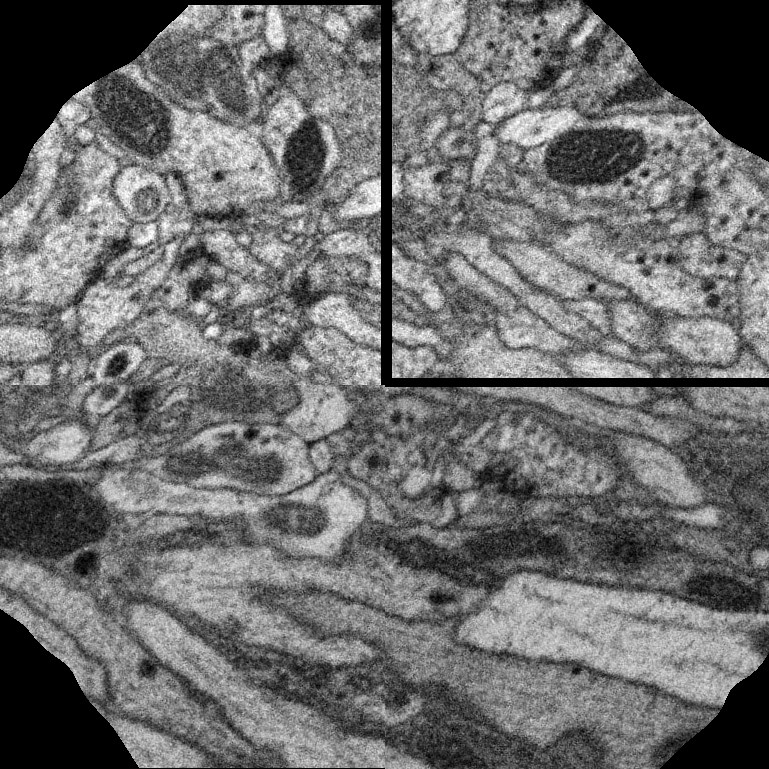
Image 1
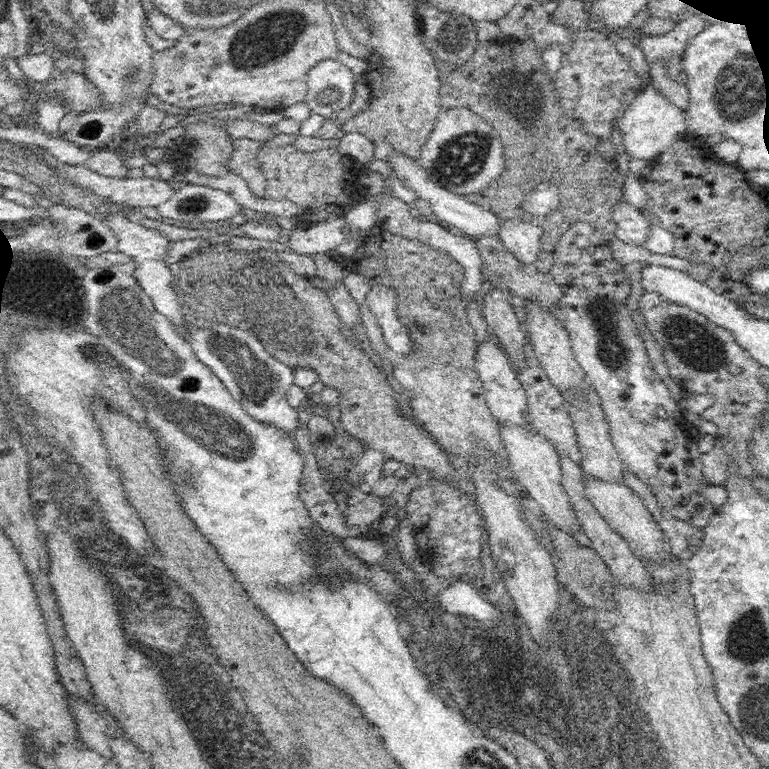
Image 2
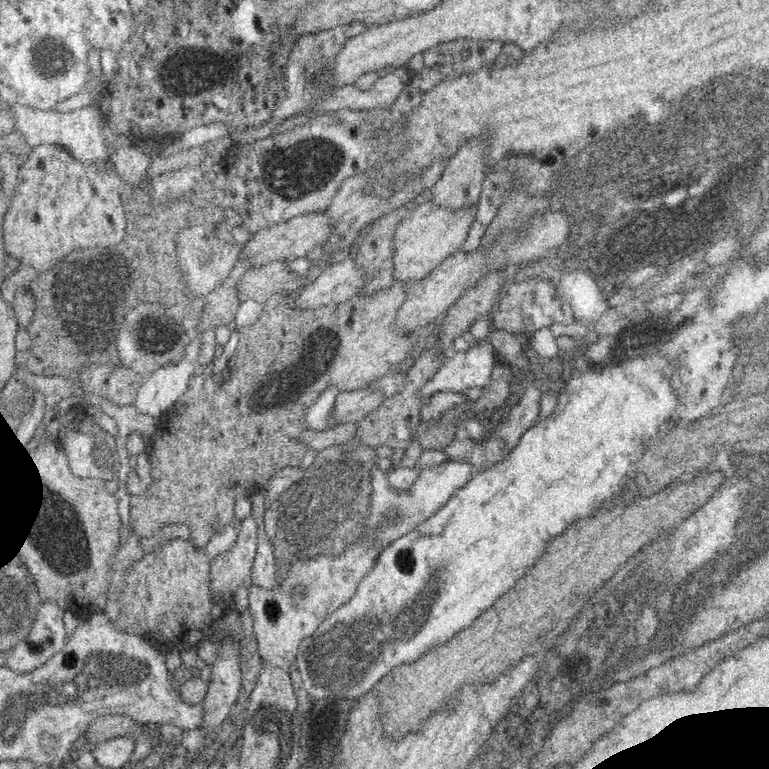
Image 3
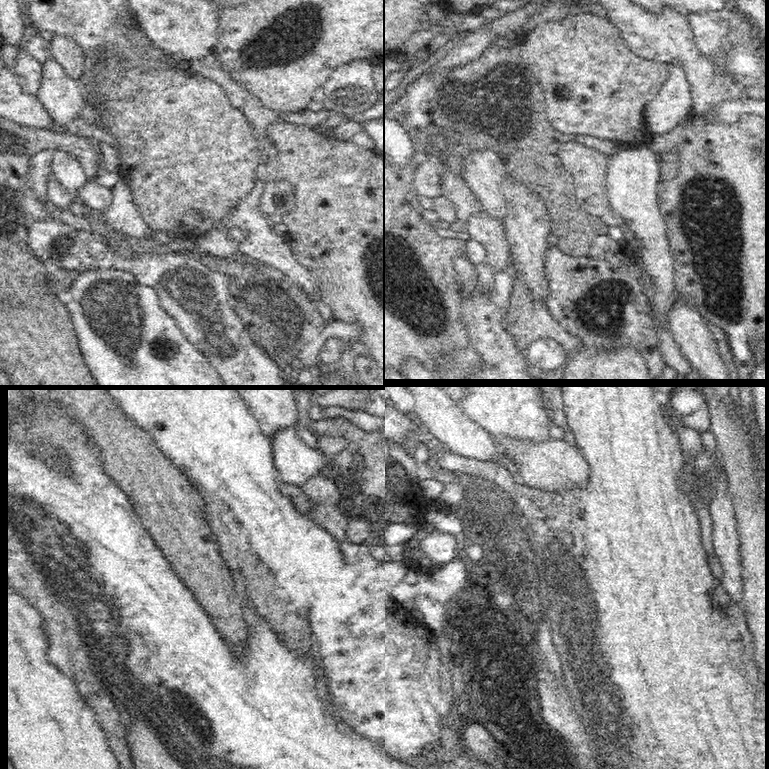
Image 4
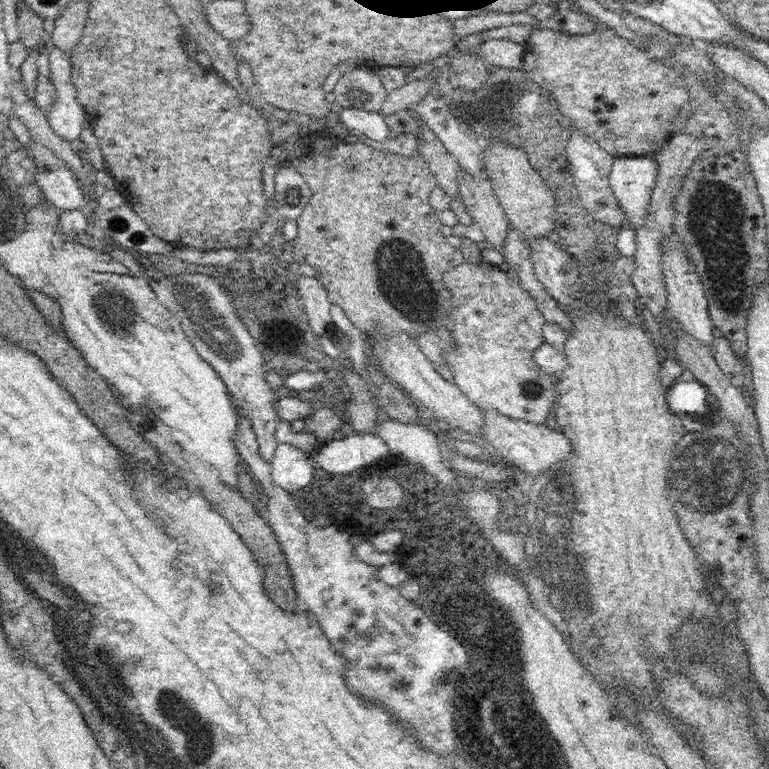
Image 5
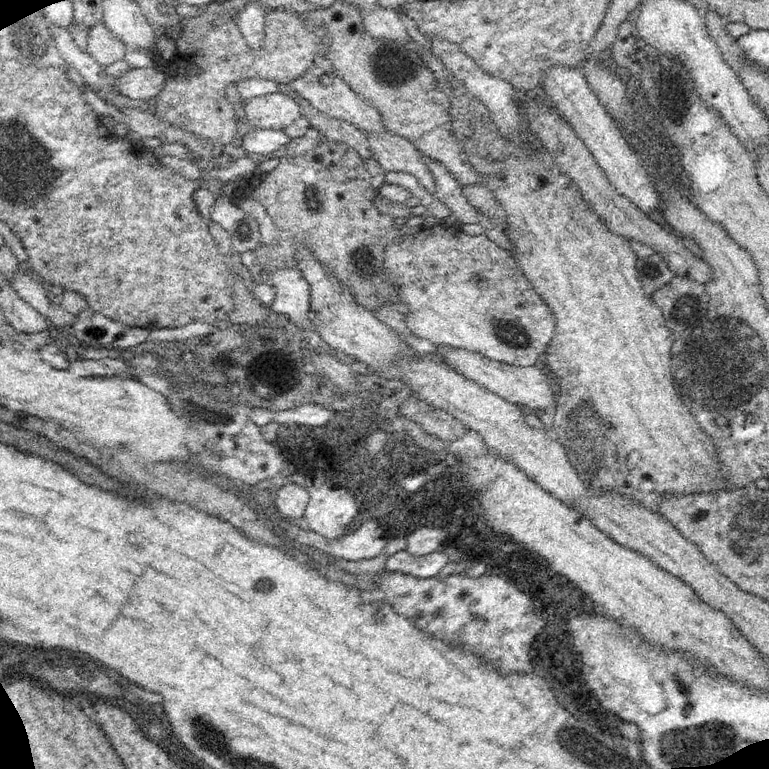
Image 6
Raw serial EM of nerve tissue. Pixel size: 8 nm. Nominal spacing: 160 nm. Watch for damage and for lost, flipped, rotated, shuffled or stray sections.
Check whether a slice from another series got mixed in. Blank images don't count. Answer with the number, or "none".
none

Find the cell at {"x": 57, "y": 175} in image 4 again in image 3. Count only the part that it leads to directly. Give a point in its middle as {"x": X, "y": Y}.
{"x": 36, "y": 715}

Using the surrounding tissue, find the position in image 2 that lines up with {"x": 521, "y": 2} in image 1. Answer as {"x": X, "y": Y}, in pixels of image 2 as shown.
{"x": 719, "y": 169}

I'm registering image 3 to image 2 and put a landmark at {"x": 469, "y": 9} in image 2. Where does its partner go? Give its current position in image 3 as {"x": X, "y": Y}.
{"x": 2, "y": 339}

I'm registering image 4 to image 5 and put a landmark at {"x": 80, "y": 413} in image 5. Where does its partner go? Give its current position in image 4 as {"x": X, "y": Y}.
{"x": 88, "y": 418}

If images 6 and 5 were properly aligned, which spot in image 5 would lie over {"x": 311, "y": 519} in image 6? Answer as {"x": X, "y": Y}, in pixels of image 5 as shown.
{"x": 271, "y": 487}

